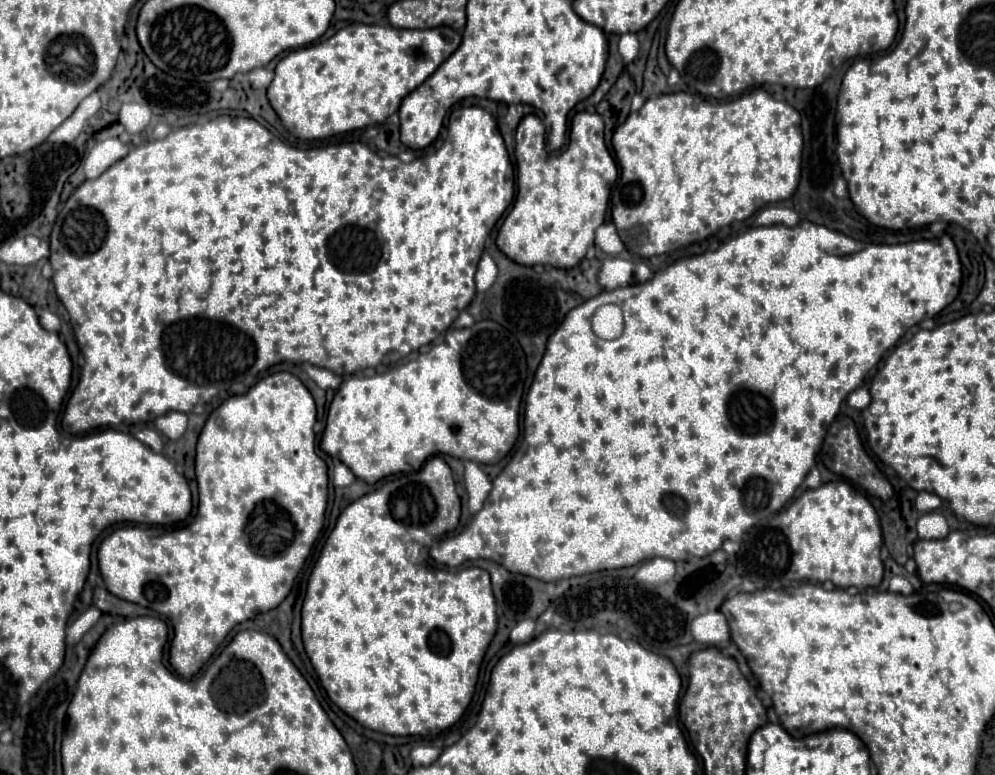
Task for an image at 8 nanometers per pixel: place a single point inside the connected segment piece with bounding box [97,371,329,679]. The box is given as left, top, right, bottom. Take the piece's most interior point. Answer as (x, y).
(262, 488)

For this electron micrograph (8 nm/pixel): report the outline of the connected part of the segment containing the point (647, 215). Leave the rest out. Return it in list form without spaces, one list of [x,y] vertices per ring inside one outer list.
[[[753,89],[747,95],[719,102],[695,101],[693,95],[689,95],[689,93],[671,93],[671,95],[659,95],[659,97],[647,99],[645,105],[637,113],[631,113],[627,117],[627,121],[623,125],[619,125],[613,133],[613,147],[615,147],[619,165],[621,165],[621,179],[613,185],[613,191],[611,191],[611,215],[613,215],[613,223],[619,231],[619,237],[623,239],[625,247],[633,253],[639,253],[641,257],[665,255],[665,253],[671,253],[685,245],[705,241],[707,237],[717,233],[721,227],[727,227],[733,221],[749,219],[755,211],[759,211],[767,203],[789,199],[795,193],[795,189],[799,185],[799,175],[801,175],[803,137],[799,125],[801,125],[801,115],[789,103],[777,101],[765,89]]]

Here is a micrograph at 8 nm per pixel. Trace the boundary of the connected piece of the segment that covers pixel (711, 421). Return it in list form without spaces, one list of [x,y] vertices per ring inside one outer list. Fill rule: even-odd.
[[[801,221],[795,227],[755,227],[723,243],[717,251],[679,259],[675,265],[655,273],[653,279],[639,287],[603,291],[595,299],[571,309],[567,319],[547,341],[547,351],[537,367],[525,401],[523,441],[509,465],[493,481],[489,505],[485,501],[483,509],[473,517],[471,525],[463,533],[437,541],[429,549],[429,555],[437,563],[449,567],[459,567],[469,559],[491,559],[511,573],[529,575],[541,581],[559,581],[587,575],[591,571],[631,567],[653,557],[689,561],[691,557],[707,557],[715,553],[727,539],[741,541],[747,529],[777,513],[789,499],[793,499],[797,487],[815,465],[815,455],[823,443],[825,431],[837,417],[845,397],[863,385],[867,373],[891,347],[897,345],[909,327],[921,323],[927,315],[935,317],[959,295],[961,261],[949,235],[903,245],[853,247],[853,243],[857,241],[809,221]],[[607,303],[619,305],[625,317],[625,331],[613,341],[599,339],[591,329],[593,313]]]

